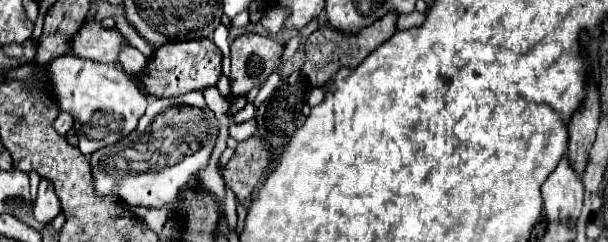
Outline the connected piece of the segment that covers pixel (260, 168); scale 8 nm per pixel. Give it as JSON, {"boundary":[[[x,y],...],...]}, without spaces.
{"boundary":[[[252,135],[246,141],[240,141],[234,157],[224,169],[224,181],[232,187],[238,201],[250,199],[264,171],[270,167],[270,145],[260,135]]]}

